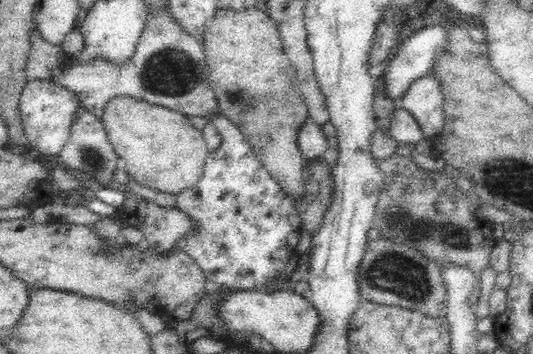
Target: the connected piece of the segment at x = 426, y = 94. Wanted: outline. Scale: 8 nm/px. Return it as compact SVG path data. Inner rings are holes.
M433 73L420 76L410 84L399 105L418 121L427 139L439 136L445 125L444 95L441 82Z

